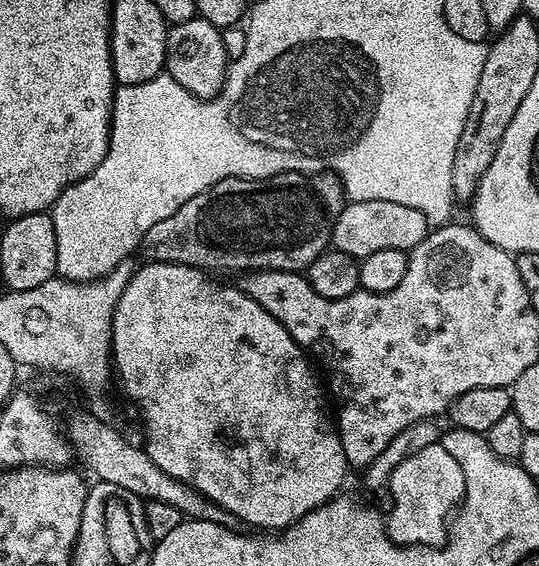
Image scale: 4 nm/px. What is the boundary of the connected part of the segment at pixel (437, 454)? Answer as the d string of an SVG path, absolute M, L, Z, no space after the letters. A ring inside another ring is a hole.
M442 442L413 451L395 467L387 484L392 503L386 518L389 539L398 546L441 547L448 539L450 519L465 489L463 469Z

